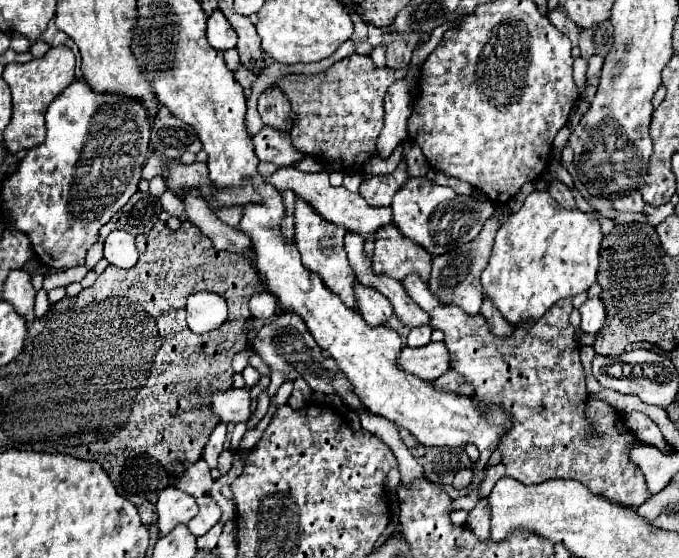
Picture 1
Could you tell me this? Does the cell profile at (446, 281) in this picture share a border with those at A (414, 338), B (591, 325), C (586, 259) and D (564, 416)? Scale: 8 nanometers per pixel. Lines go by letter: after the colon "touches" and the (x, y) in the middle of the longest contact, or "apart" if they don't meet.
A: apart
B: apart
C: touches (488, 259)
D: touches (449, 303)

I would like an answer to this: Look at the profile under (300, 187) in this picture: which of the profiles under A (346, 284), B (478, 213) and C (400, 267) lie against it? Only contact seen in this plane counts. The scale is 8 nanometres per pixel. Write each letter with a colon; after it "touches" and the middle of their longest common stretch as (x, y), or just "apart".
A: touches (321, 215)
B: touches (392, 214)
C: touches (383, 227)

